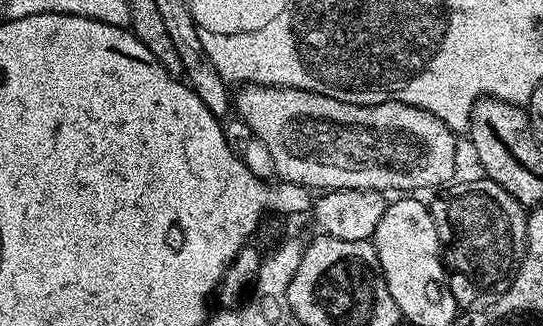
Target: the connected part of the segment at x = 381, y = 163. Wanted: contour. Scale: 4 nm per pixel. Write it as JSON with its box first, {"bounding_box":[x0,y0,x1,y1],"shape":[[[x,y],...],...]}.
{"bounding_box":[232,83,455,191],"shape":[[[246,83],[239,89],[242,90],[239,93],[235,92],[232,97],[233,108],[236,113],[238,109],[239,115],[246,120],[247,127],[258,136],[259,143],[266,148],[266,153],[270,156],[270,161],[274,164],[275,171],[279,173],[277,176],[281,180],[304,185],[311,191],[329,191],[332,189],[376,189],[379,191],[402,189],[398,191],[418,191],[414,189],[430,189],[433,185],[438,185],[437,187],[445,186],[451,180],[449,177],[454,173],[455,134],[444,122],[436,119],[434,113],[424,111],[415,105],[400,103],[399,101],[389,101],[379,105],[353,105],[352,103],[340,103],[322,93],[313,93],[303,89],[281,89],[278,85],[251,85]]]}

